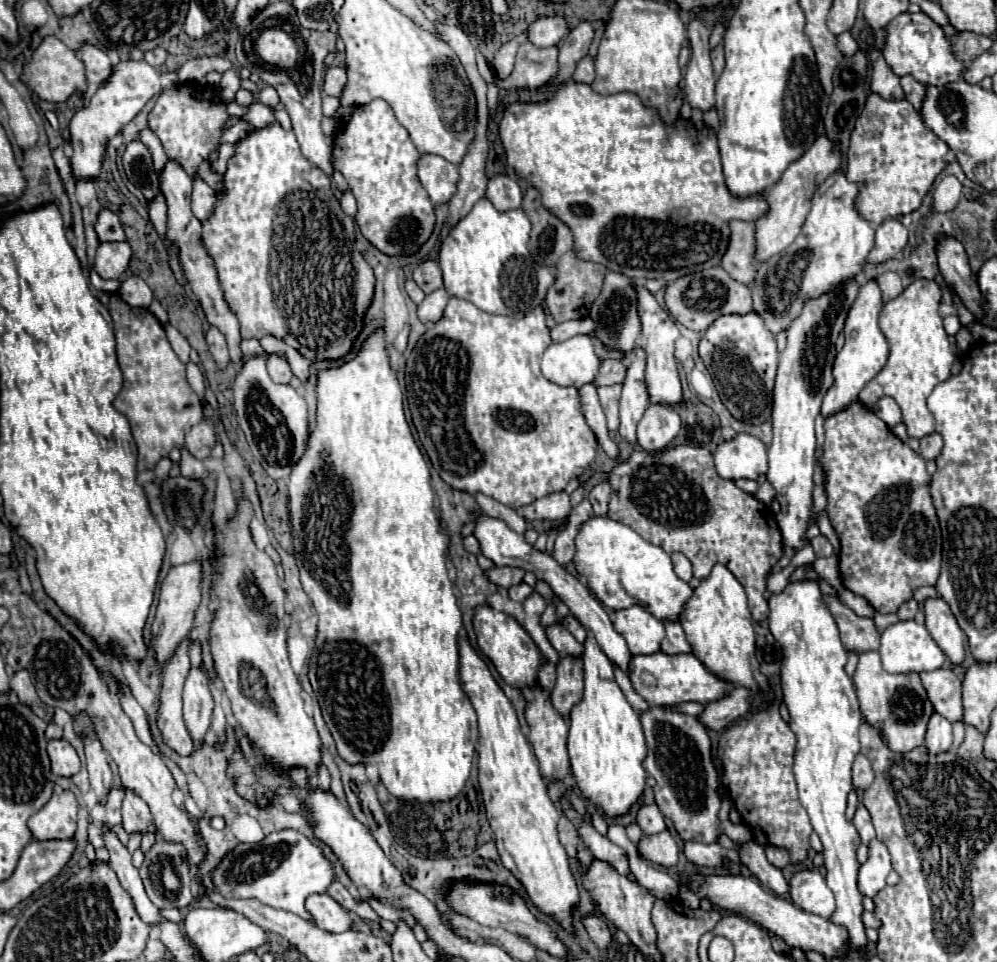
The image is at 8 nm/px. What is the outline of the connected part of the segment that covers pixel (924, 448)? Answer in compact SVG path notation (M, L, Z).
M929 434L925 438L921 438L921 456L925 460L937 460L937 456L941 454L943 448L943 438L939 434Z

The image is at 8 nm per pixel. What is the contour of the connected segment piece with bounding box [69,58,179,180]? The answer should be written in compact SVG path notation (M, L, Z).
M129 60L121 62L111 78L97 90L97 94L87 100L85 108L81 108L73 120L71 120L71 146L73 146L73 156L71 156L71 170L75 180L93 180L101 172L101 158L105 154L105 144L109 142L111 136L115 136L127 122L131 122L139 110L161 90L177 86L177 74L175 72L163 72L161 68L153 68L145 64L145 60Z

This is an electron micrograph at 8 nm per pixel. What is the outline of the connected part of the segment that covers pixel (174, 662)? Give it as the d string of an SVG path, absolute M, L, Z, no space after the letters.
M183 640L175 656L163 668L161 682L161 704L157 710L157 728L163 736L163 742L173 748L179 756L191 756L195 752L193 740L185 728L181 716L181 692L183 682L189 674L189 642Z

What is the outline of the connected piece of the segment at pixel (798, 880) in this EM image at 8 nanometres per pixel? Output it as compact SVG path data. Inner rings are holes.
M799 870L789 880L791 900L805 912L829 918L835 912L833 892L827 888L825 878L813 870Z

